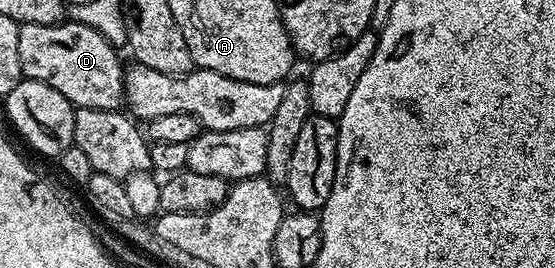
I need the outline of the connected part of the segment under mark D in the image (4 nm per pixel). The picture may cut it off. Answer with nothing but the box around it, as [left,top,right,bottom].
[18,21,125,111]

